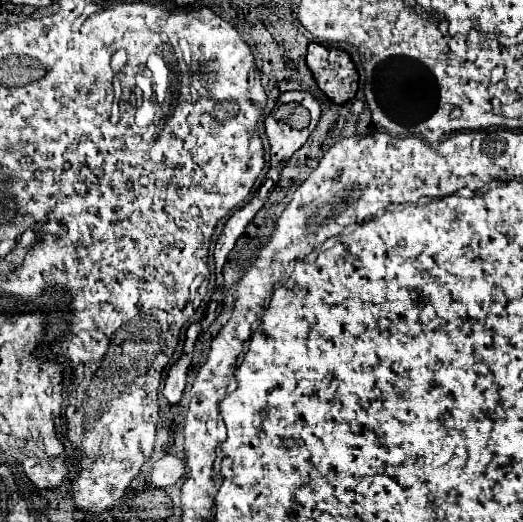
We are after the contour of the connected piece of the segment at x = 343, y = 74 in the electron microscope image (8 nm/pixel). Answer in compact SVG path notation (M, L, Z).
M310 42L306 62L314 74L318 88L332 102L344 104L354 98L358 90L358 72L348 52Z

